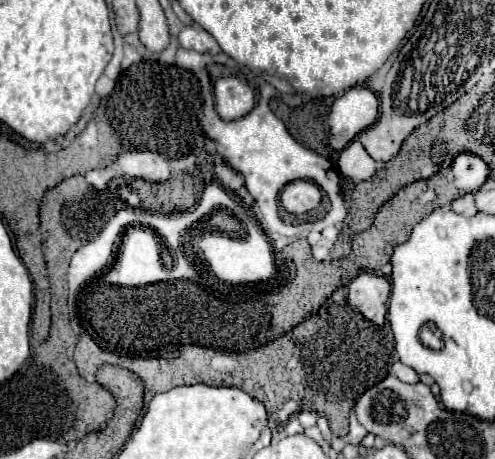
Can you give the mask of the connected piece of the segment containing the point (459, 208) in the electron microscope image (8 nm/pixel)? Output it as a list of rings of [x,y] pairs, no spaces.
[[[462,194],[460,198],[456,198],[456,200],[450,204],[450,210],[456,212],[456,214],[462,214],[462,216],[474,216],[474,214],[478,212],[472,194]]]

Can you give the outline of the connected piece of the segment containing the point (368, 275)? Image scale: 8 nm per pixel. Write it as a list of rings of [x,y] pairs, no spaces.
[[[360,272],[348,284],[348,304],[376,326],[384,326],[390,280],[374,272]]]

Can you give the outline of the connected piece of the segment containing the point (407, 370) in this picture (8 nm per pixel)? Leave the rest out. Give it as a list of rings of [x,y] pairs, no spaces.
[[[394,362],[392,368],[390,368],[390,374],[394,374],[398,380],[408,382],[408,384],[416,384],[418,382],[418,374],[410,366],[406,366],[402,362]]]

